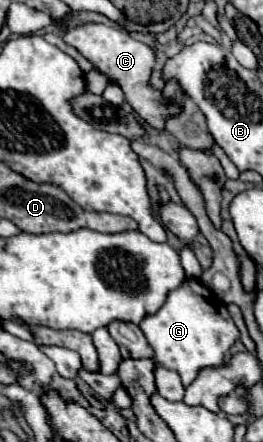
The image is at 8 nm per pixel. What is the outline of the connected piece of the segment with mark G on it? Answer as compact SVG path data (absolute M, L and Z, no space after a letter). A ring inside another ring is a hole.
M187 277L177 289L173 289L167 295L165 305L155 315L147 315L139 327L155 349L155 361L177 371L185 387L193 383L201 367L223 365L225 353L239 339L239 329L235 327L225 303L219 303L219 299L193 277Z

